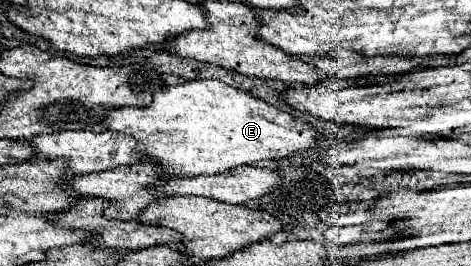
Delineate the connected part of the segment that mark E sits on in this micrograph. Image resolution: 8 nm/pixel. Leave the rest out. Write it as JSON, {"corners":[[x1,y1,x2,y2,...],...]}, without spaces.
{"corners":[[191,80,185,84,169,86,163,92,155,92,153,104,147,108,117,108,105,116,105,128,133,134,139,140,139,148,151,158,159,160,163,170,175,176,201,176,201,174,223,174,227,170,249,166,265,160,281,160,297,152,319,148,325,142,319,128,307,124,301,118,245,92,233,88,221,80]]}

